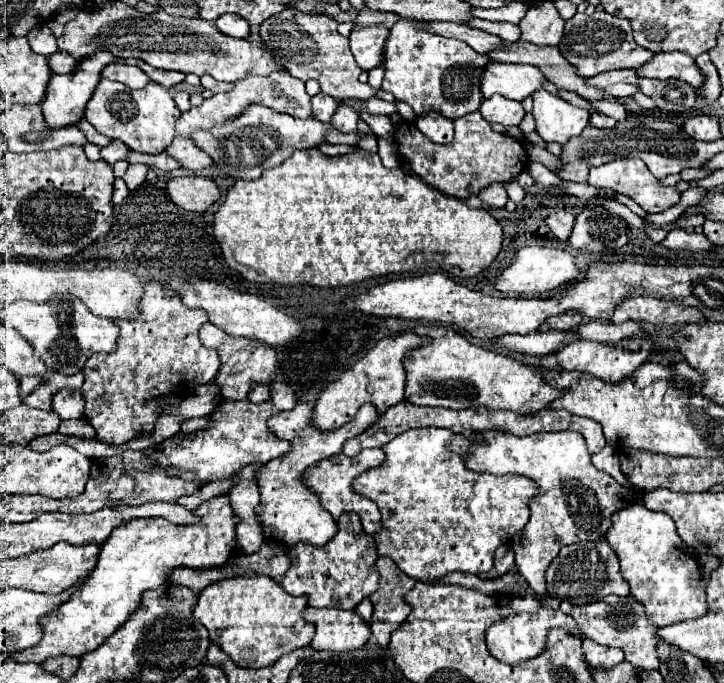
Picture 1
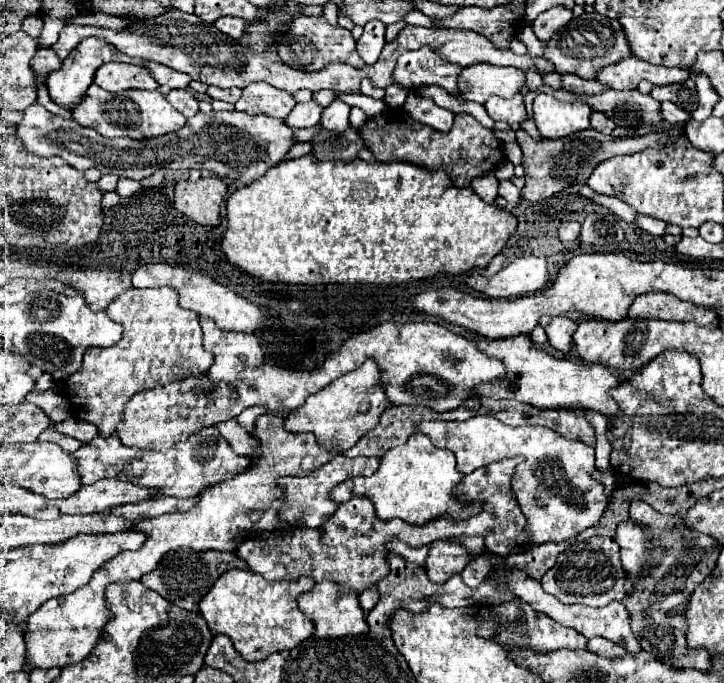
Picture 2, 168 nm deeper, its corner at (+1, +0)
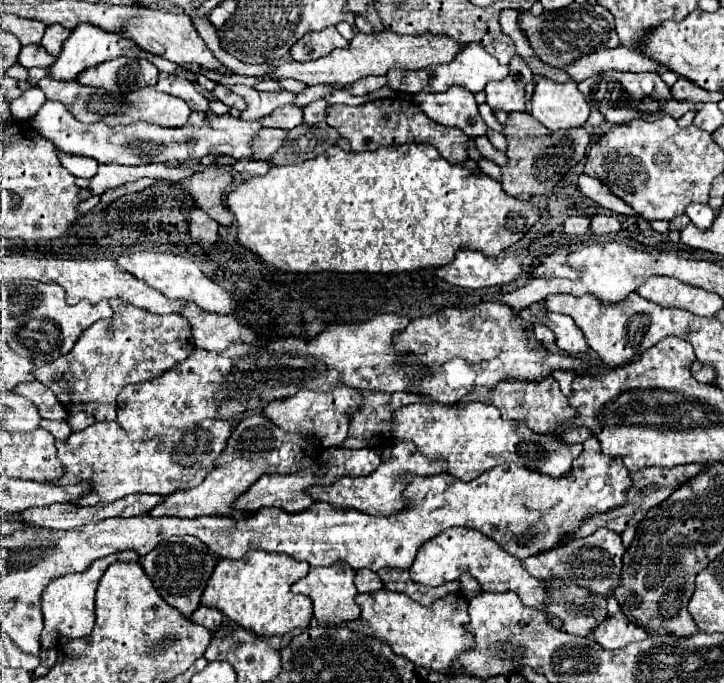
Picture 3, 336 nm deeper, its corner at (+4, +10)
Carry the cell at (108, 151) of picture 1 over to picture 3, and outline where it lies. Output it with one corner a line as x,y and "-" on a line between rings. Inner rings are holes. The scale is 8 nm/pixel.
47,101
35,113
35,117
31,119
31,125
33,125
35,131
39,131
45,139
49,139
63,153
85,155
85,157
97,159
99,163
121,163
121,165
149,165
149,163
173,163
173,161
199,163
205,155
229,155
233,159
251,159
253,157
251,155
251,139
261,129
259,121
243,121
243,119
235,119
231,115
219,117
213,111
209,111
209,113
191,113
189,123
181,129
169,129
169,127
149,125
149,123
133,123
133,125
125,125
125,127
109,127
105,123
85,125
85,123
77,121
65,109
65,105
57,103
57,101

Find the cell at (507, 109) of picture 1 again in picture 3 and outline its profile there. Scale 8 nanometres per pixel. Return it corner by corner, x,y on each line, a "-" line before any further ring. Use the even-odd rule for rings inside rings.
515,55
509,63
509,75
501,81
493,81
485,87
487,105
501,111
525,111
525,85
533,79
527,63

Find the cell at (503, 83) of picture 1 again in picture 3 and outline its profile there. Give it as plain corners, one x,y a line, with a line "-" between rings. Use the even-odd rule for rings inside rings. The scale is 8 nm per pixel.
465,43
465,49
461,53
457,53
457,57
451,63
445,65
433,65
429,69
417,69
413,73
405,73
405,69
393,69
393,73
387,73
387,81
389,87
395,91
407,91
407,93
443,93
453,85
461,85
465,89
469,89
471,93
479,93
485,89
485,85
489,81
497,81
497,79
505,79
509,73
507,65
497,63
497,59
493,59
489,53
485,53
485,49
481,49
479,45
473,43

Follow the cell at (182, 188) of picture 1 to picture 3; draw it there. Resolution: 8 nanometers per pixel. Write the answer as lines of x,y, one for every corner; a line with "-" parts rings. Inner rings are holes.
211,167
195,173
191,179
181,181
181,189
193,197
193,201
219,225
229,227
233,223
231,211
223,205
223,195
231,185
233,175
229,169

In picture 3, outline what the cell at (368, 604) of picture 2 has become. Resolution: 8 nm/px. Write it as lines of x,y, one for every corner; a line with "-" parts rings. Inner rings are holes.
359,569
355,575
355,587
359,593
373,593
373,591
379,591
383,587
383,583
377,577
377,573
373,573
369,569

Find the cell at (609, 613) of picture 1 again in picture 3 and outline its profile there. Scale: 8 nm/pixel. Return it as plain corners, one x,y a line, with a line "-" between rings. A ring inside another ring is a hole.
451,527
447,531
443,531
441,535
437,535
433,541
427,541
417,557
413,567
409,569
413,581
421,583
421,585
443,585
449,581
457,581
463,573
469,573
471,577
475,577
481,585
483,591
489,593
507,593
513,591
519,595
519,599
535,609
545,611
543,601
547,599
547,591
543,589
541,581
531,577
523,563
505,553
491,537
485,537
483,533
477,533
473,529
465,529
465,527

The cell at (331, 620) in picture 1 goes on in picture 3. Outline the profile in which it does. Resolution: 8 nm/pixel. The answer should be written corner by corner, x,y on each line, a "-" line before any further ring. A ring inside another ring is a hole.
339,561
339,563
333,563
329,567
313,567
307,573
307,577
299,579
291,589
293,589
293,593
303,593
313,601
315,619
321,625
341,625
345,621
359,619
359,609
353,601
353,597
357,595
353,577
355,577
355,571
349,565
345,565
343,561

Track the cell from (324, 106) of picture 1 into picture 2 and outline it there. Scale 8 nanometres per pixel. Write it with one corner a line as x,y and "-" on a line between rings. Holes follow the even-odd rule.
314,99
306,101
306,103
296,103
294,111
284,119
290,127
300,129
300,127
314,127
320,123
320,115
322,115
324,107
320,107

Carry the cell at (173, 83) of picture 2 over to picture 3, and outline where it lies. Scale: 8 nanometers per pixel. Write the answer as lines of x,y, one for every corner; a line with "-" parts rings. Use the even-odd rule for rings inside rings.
77,25
77,29
71,31
69,39
65,41
63,49
61,49
61,55
57,57
57,61
49,67
49,77
57,79
57,81
71,81
75,79
81,71
97,65
97,63
103,63
103,61
111,61
111,59
117,59
117,57
145,57
147,61
151,61
159,71
165,71
165,73
177,73
179,67
163,57
157,57
157,55
151,55
147,51
143,51
135,41
129,41
127,37
121,37
121,33
109,33
109,31
103,31
103,29
97,29
95,25

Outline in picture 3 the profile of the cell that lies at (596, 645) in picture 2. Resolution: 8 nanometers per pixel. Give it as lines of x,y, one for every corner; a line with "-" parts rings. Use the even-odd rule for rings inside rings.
621,611
607,617
595,631
595,641
605,649
621,649
633,641
643,641
647,637
645,629
633,625

